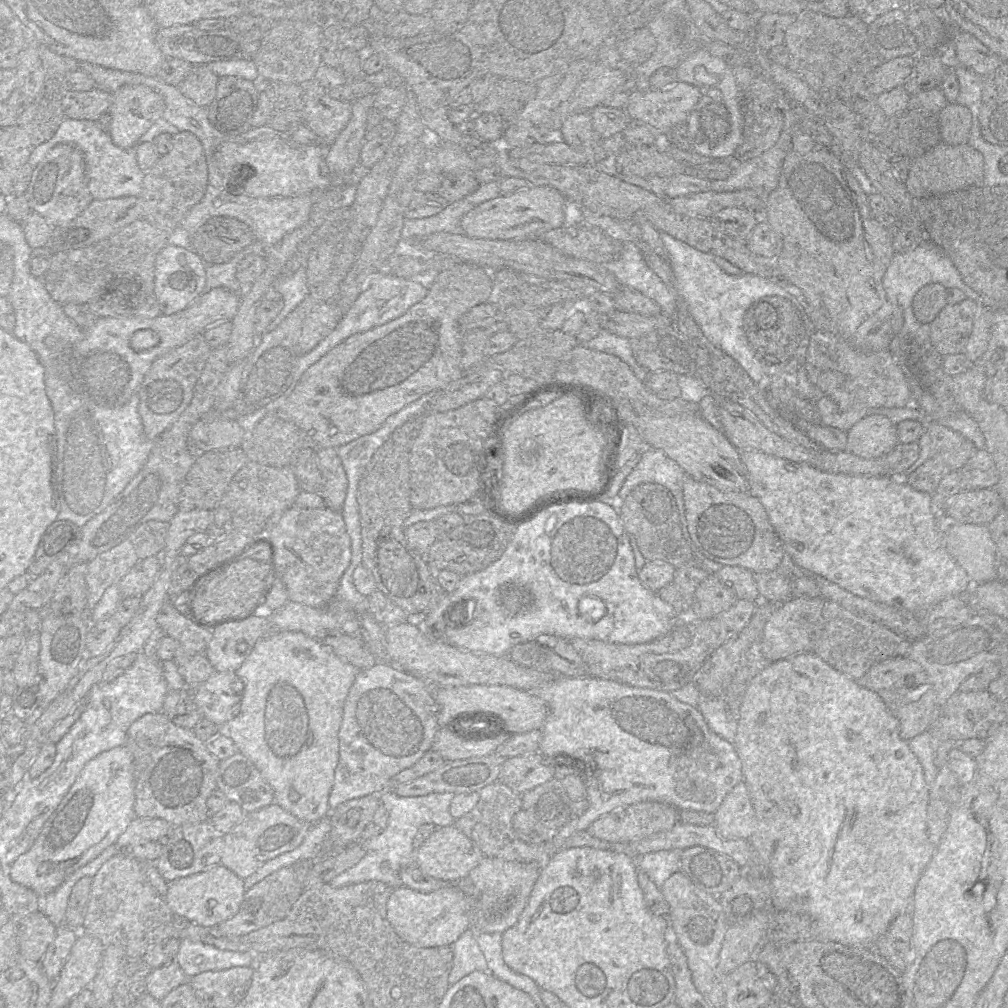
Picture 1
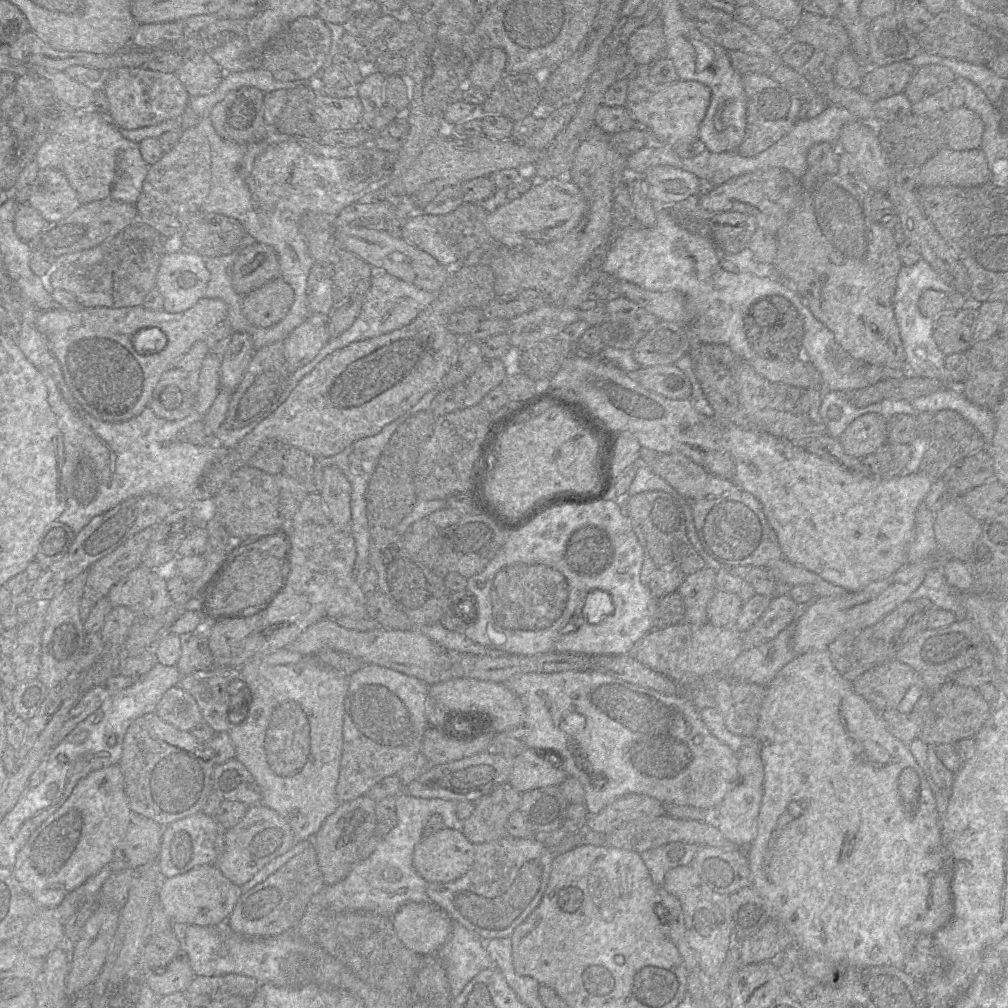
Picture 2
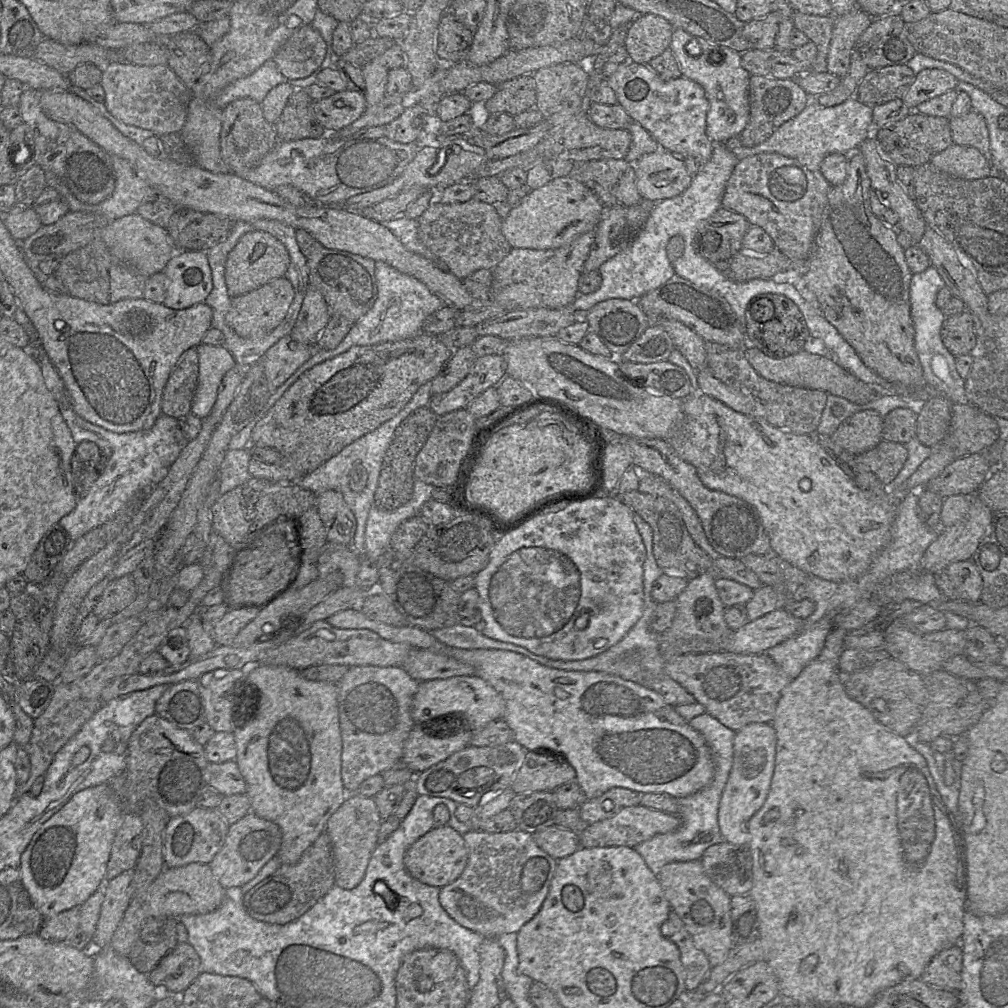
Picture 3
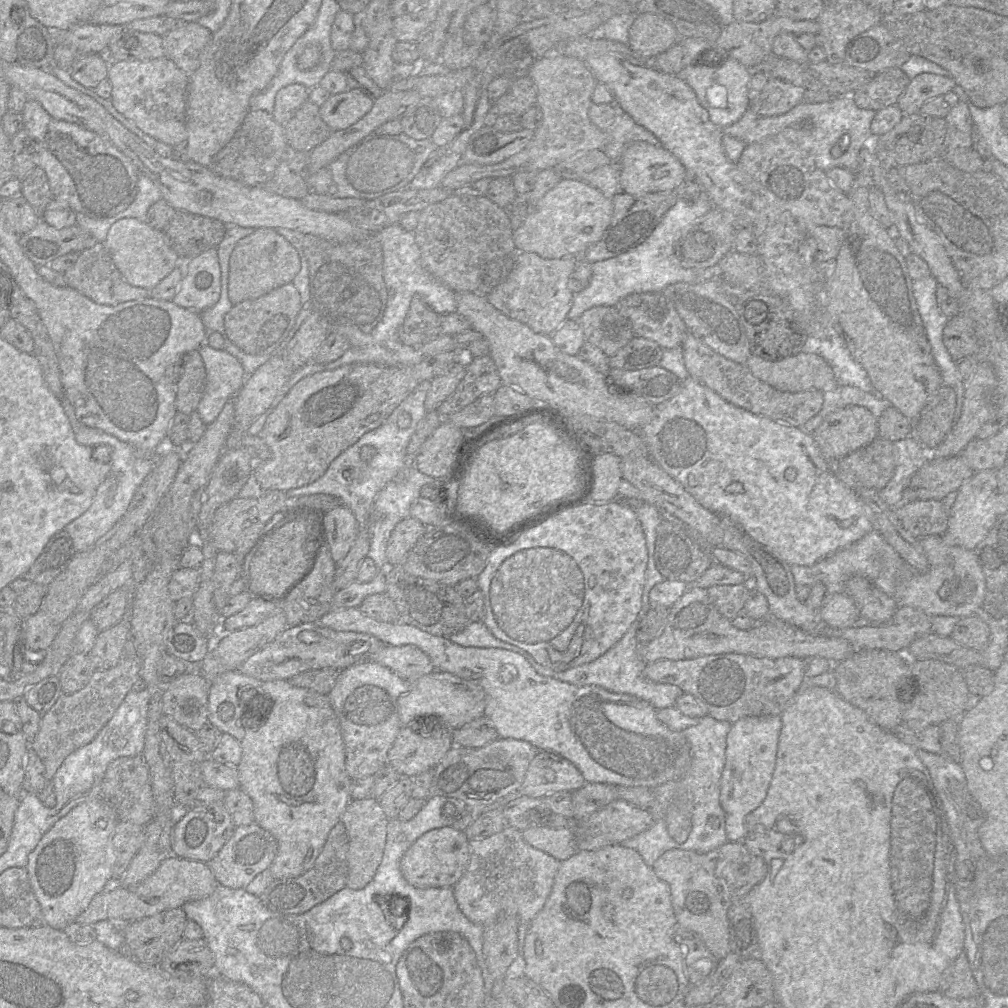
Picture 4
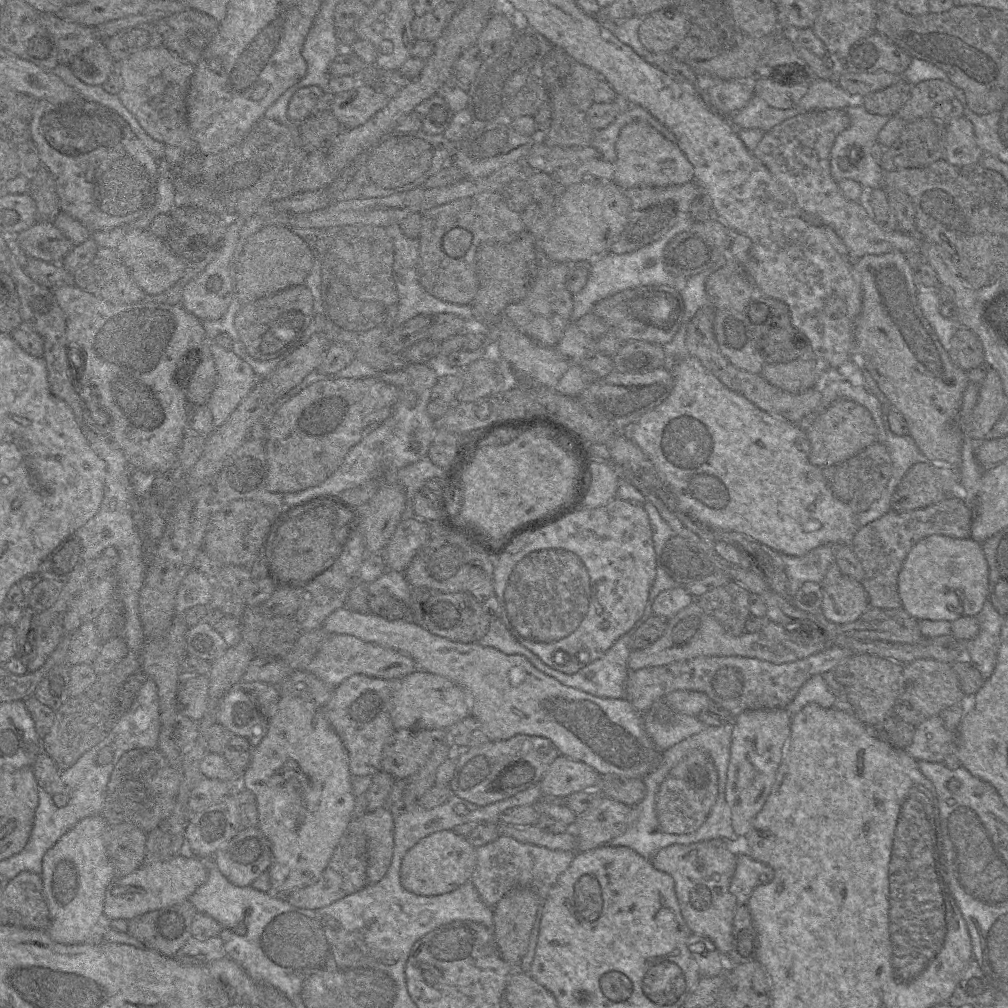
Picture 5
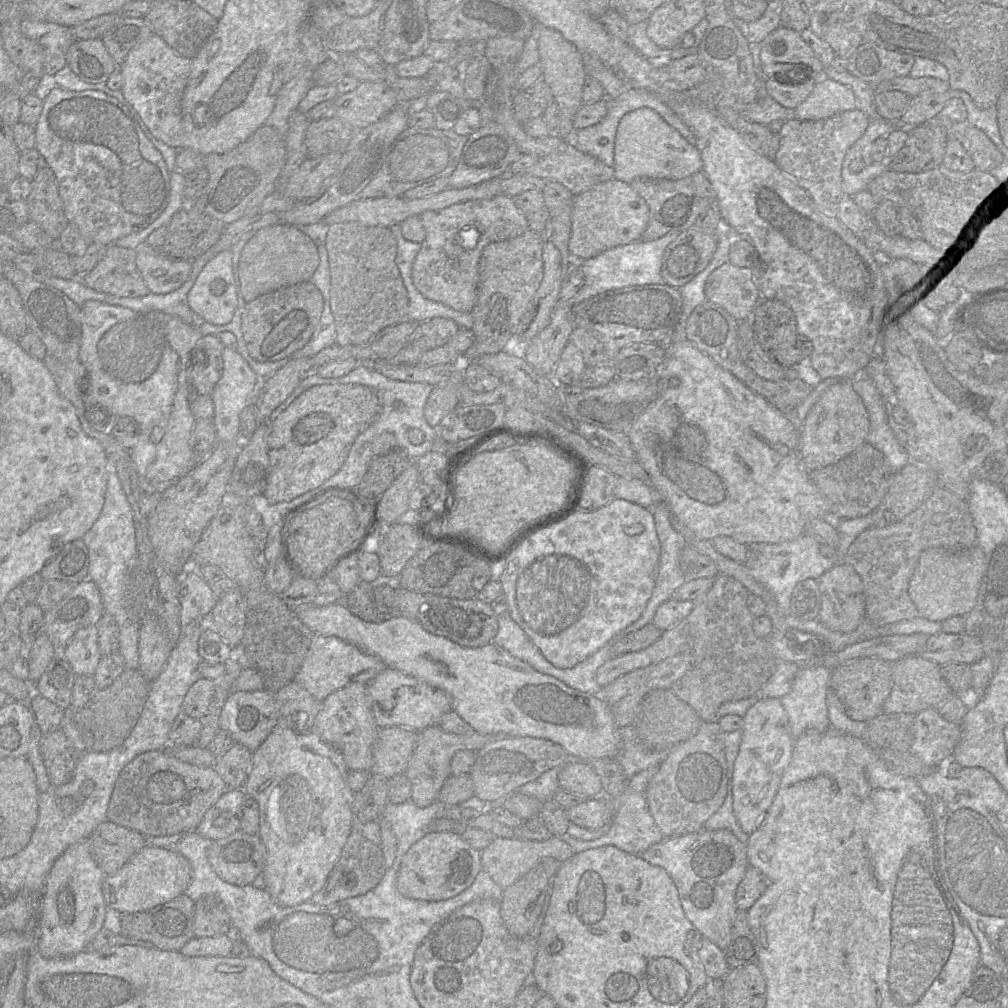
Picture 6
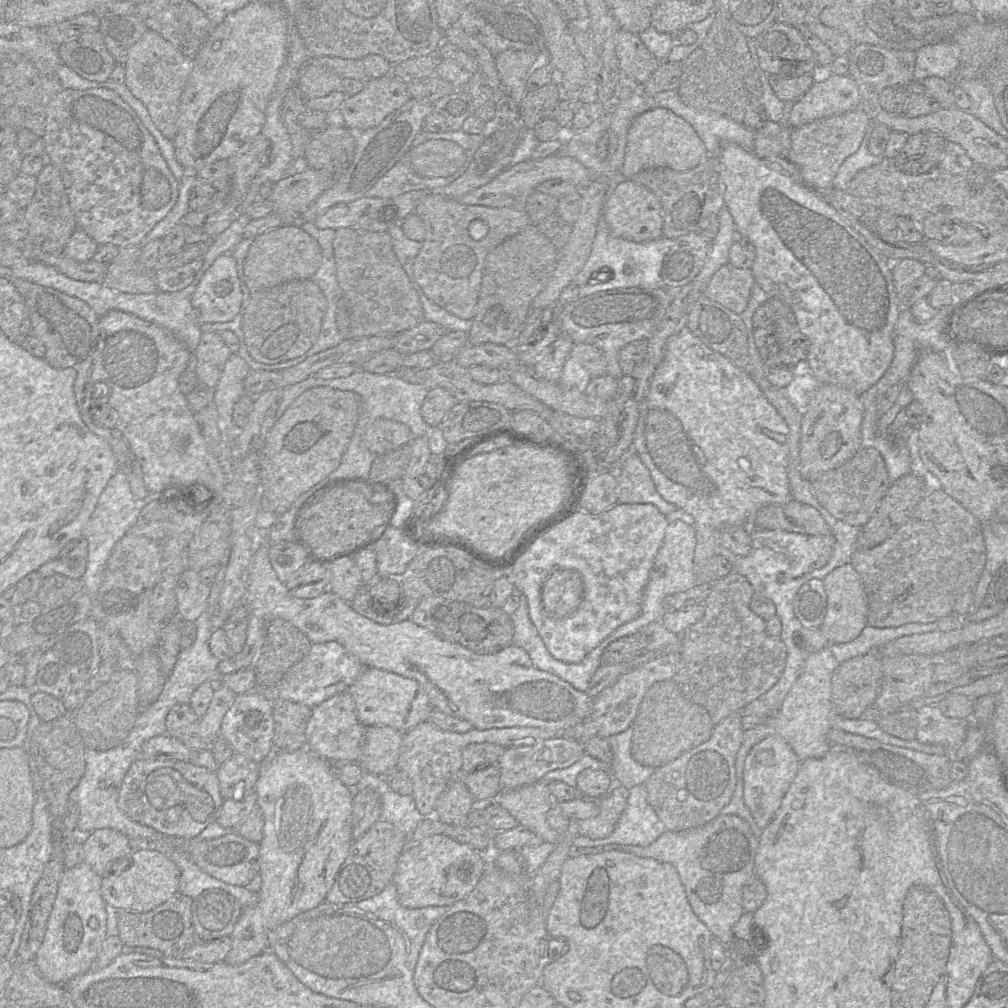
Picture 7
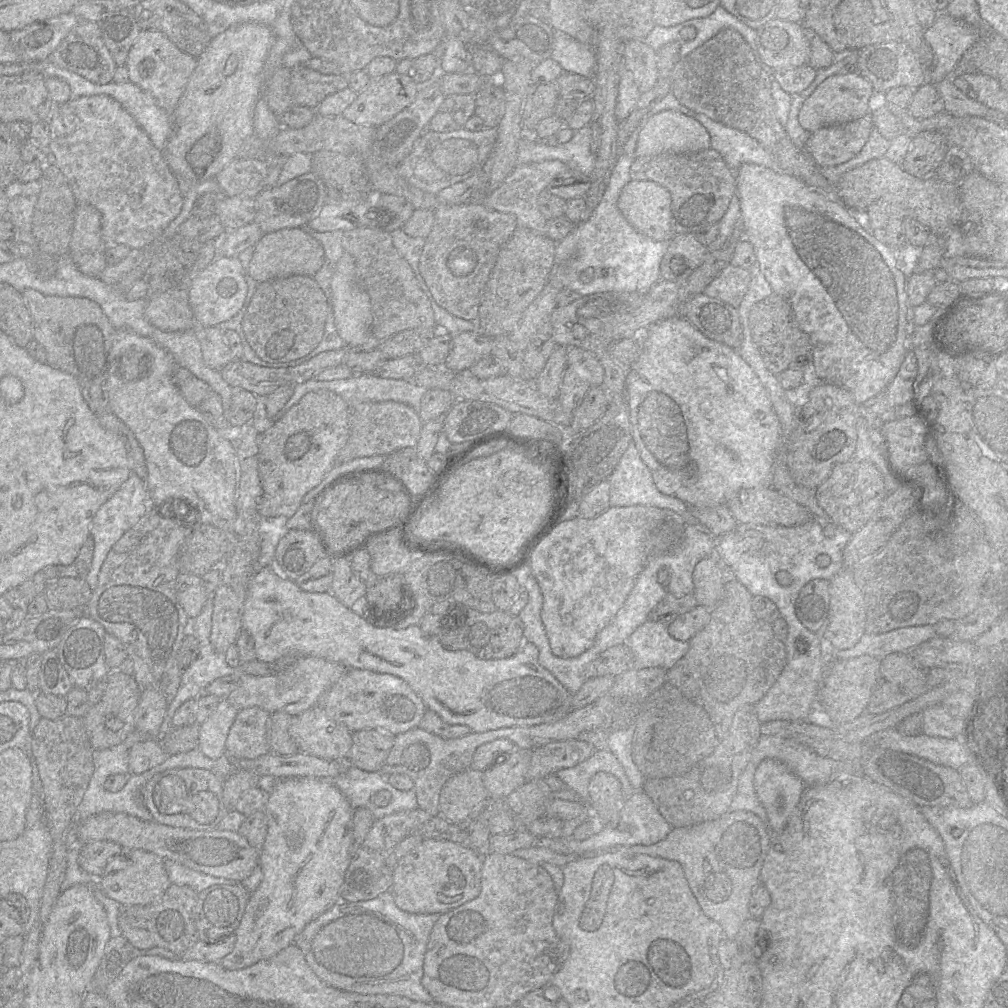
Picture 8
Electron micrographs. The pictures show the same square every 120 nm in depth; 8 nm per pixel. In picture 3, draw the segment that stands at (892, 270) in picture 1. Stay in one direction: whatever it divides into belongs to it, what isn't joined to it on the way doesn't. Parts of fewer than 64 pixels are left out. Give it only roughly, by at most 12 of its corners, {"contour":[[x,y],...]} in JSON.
{"contour":[[930,265],[913,274],[910,313],[924,383],[968,403],[955,356],[943,345],[946,287]]}

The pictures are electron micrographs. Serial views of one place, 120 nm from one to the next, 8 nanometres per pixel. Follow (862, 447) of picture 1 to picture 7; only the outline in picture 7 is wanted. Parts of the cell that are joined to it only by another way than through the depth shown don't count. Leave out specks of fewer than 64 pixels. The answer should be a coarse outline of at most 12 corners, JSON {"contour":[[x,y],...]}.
{"contour":[[820,384],[801,421],[813,481],[861,448],[860,395]]}

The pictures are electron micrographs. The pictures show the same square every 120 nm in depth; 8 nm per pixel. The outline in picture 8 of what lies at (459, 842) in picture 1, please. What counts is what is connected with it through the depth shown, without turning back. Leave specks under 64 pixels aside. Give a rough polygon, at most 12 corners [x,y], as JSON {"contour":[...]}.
{"contour":[[423,839],[393,871],[397,907],[444,914],[481,891],[483,857]]}

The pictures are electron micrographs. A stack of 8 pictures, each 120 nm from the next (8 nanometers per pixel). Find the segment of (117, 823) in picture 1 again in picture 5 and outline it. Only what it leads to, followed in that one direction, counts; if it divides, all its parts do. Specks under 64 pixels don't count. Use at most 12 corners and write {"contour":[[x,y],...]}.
{"contour":[[88,816],[43,856],[45,930],[84,943],[109,927],[108,822]]}

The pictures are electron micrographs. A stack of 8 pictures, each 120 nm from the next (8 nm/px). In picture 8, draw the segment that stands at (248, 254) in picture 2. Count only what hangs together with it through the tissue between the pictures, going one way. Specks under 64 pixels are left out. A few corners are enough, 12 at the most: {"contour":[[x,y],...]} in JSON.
{"contour":[[302,228],[266,233],[248,274],[258,283],[313,276],[321,244]]}

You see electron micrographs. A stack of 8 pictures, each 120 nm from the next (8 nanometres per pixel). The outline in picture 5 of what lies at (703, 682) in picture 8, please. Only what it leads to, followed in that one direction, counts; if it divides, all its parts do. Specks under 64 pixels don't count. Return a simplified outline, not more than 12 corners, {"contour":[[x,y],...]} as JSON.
{"contour":[[731,580],[698,605],[735,636],[745,630],[750,592]]}

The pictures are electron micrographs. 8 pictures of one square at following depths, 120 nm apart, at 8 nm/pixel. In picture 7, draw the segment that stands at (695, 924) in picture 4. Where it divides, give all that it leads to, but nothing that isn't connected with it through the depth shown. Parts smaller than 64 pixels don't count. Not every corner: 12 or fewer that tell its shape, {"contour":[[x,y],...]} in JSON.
{"contour":[[737,815],[616,850],[673,865],[694,914],[728,945],[758,837]]}

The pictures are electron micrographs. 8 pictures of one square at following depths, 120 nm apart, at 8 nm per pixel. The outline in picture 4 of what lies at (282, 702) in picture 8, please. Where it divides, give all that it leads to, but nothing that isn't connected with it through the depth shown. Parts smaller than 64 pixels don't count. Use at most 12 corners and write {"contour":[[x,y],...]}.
{"contour":[[383,645],[368,661],[405,680],[436,670],[415,646]]}

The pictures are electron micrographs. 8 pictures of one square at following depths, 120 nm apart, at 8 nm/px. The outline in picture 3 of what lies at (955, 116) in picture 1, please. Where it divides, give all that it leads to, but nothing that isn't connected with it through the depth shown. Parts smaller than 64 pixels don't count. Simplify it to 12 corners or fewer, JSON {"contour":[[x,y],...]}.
{"contour":[[971,110],[949,117],[954,144],[976,148],[991,163],[989,132]]}

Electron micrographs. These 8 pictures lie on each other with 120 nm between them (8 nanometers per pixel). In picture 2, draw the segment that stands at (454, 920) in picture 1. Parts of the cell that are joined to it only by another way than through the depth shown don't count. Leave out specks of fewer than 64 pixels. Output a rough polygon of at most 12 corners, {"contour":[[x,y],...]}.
{"contour":[[432,902],[391,918],[401,943],[435,955],[453,920]]}

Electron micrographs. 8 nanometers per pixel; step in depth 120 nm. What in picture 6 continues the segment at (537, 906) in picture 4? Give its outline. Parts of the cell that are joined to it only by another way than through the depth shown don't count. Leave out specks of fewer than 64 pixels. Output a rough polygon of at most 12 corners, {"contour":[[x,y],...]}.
{"contour":[[566,837],[494,838],[482,871],[505,889],[550,857],[574,854]]}

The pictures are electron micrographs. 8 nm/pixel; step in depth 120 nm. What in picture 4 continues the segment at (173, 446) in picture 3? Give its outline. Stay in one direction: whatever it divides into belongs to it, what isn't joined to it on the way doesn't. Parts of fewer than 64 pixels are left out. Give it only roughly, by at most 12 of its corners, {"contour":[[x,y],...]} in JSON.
{"contour":[[60,401],[79,444],[111,450],[91,506],[64,528],[91,548],[124,515],[158,457],[78,421]]}

